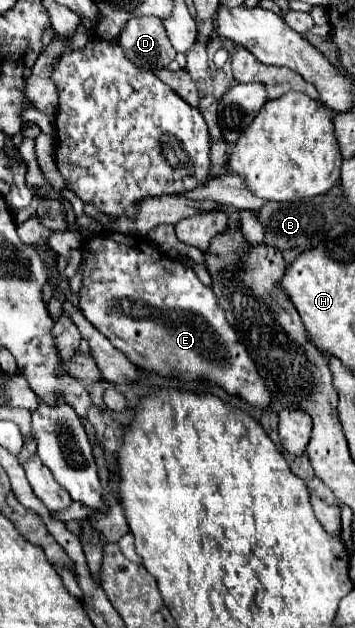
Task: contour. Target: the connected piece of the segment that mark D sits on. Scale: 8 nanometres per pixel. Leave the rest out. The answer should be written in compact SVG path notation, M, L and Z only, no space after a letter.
M158 17L128 19L126 27L120 31L118 43L124 49L124 55L142 71L154 73L156 69L164 69L176 57Z

